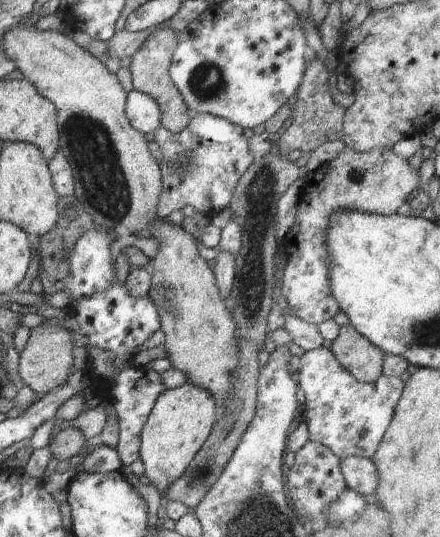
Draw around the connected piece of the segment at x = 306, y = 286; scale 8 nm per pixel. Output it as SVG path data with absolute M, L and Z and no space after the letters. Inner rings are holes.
M345 147L336 158L305 174L303 192L299 197L298 209L292 229L283 239L283 250L287 262L282 278L282 295L287 300L289 310L309 324L317 327L321 322L333 318L340 312L337 301L333 298L330 289L329 269L327 264L328 252L326 247L326 230L329 217L335 211L361 211L364 213L375 213L378 215L392 215L405 204L407 196L419 188L419 170L415 171L409 160L395 154L390 148L371 149L370 151L357 152L355 149Z

